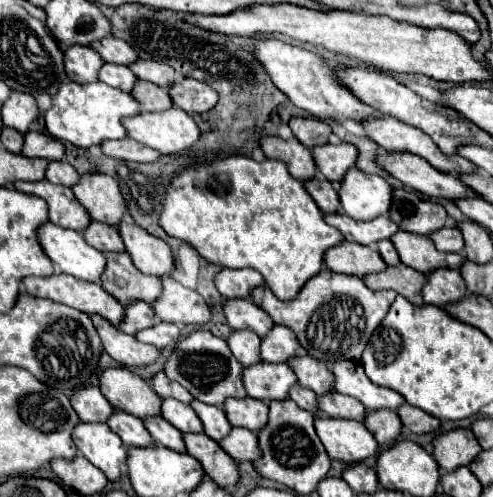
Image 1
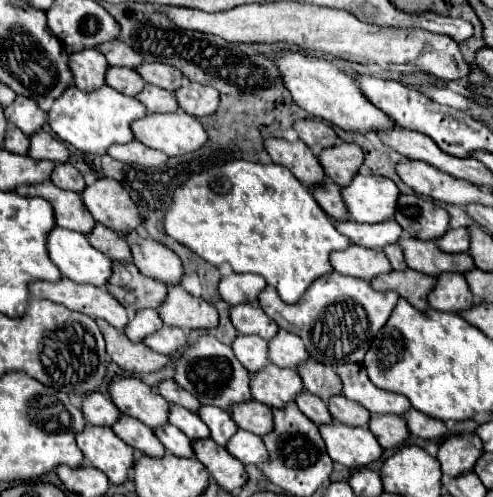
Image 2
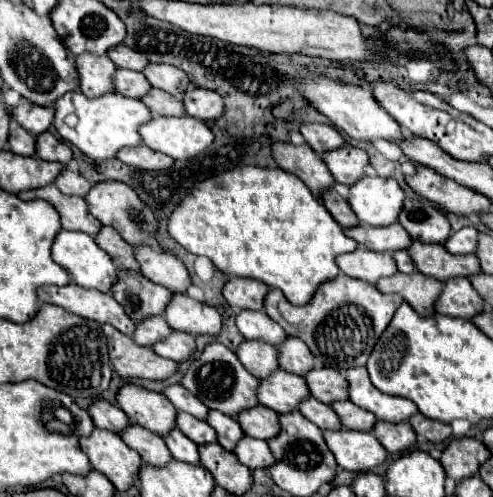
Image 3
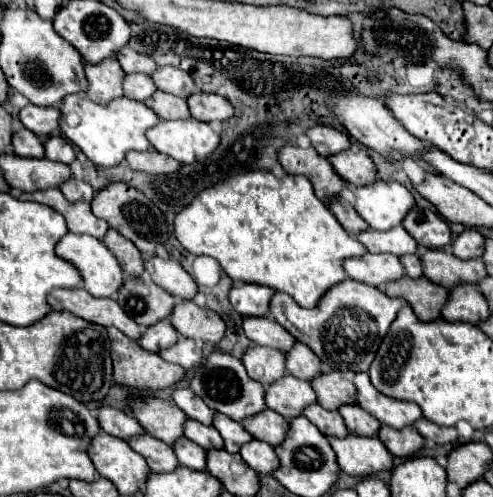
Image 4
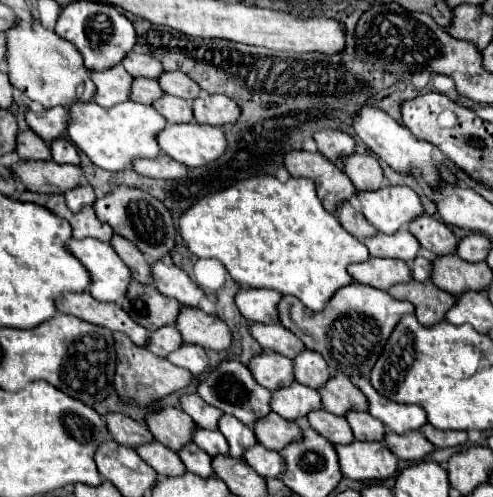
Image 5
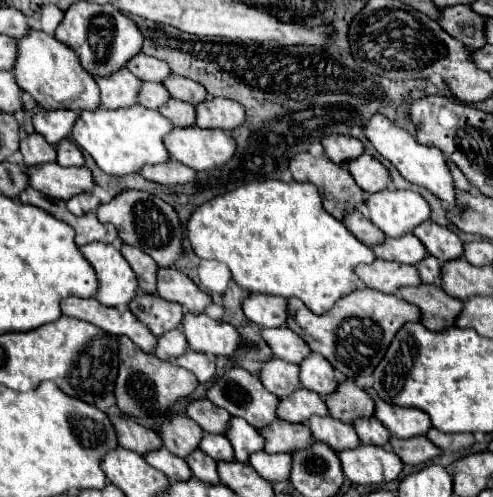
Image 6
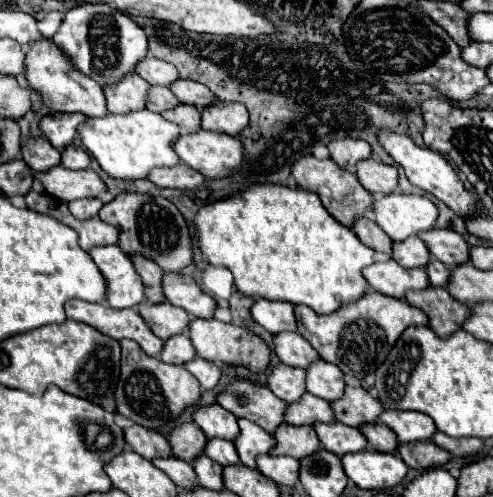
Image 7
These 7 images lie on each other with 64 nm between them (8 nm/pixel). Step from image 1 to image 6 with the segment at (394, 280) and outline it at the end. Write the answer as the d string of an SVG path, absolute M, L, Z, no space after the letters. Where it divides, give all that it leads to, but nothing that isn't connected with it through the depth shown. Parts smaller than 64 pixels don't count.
M420 284L416 288L398 288L396 296L410 304L416 304L422 312L420 322L434 332L454 326L454 320L462 310L460 300L448 296L440 286L434 284Z

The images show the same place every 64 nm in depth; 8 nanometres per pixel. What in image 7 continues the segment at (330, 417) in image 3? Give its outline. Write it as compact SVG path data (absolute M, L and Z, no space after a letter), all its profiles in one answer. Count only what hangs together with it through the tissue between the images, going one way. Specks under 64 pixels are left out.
M336 420L332 424L316 422L314 430L318 434L320 444L336 456L344 456L348 452L360 452L360 450L368 448L368 442L366 442L366 438L362 436L362 432L358 428L340 424Z

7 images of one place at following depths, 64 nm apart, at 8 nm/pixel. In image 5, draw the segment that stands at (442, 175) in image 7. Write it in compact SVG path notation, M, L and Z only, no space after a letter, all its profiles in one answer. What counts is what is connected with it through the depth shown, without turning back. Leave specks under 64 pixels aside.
M364 104L356 116L352 118L352 128L356 132L356 136L376 154L380 156L390 168L394 168L396 172L412 172L414 166L418 166L424 174L424 180L428 182L428 186L438 186L440 184L440 176L438 176L438 166L432 160L432 150L434 146L422 140L416 140L412 136L412 132L408 132L408 128L404 128L402 124L398 124L392 116L388 116L384 110L376 108L376 106L368 106Z

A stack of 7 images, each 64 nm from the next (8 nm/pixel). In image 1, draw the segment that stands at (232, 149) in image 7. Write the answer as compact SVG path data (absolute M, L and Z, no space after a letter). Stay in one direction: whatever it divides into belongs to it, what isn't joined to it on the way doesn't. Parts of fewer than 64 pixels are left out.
M170 108L164 112L140 112L124 118L124 128L130 138L158 150L160 154L184 152L200 138L196 122L180 108Z

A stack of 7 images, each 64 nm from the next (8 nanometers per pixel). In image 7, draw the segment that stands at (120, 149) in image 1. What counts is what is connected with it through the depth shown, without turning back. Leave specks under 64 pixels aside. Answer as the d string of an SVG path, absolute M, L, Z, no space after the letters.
M178 164L176 168L156 168L152 174L148 174L148 180L154 182L160 188L180 188L180 190L192 190L200 188L204 182L204 176L186 164Z

